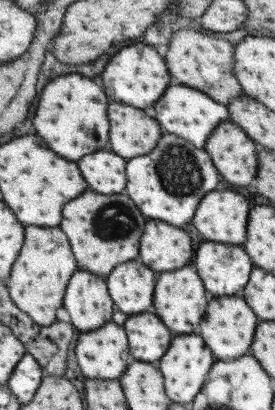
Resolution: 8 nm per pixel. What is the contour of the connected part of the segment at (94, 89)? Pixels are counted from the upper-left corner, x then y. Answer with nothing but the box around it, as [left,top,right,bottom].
[33,75,109,161]

